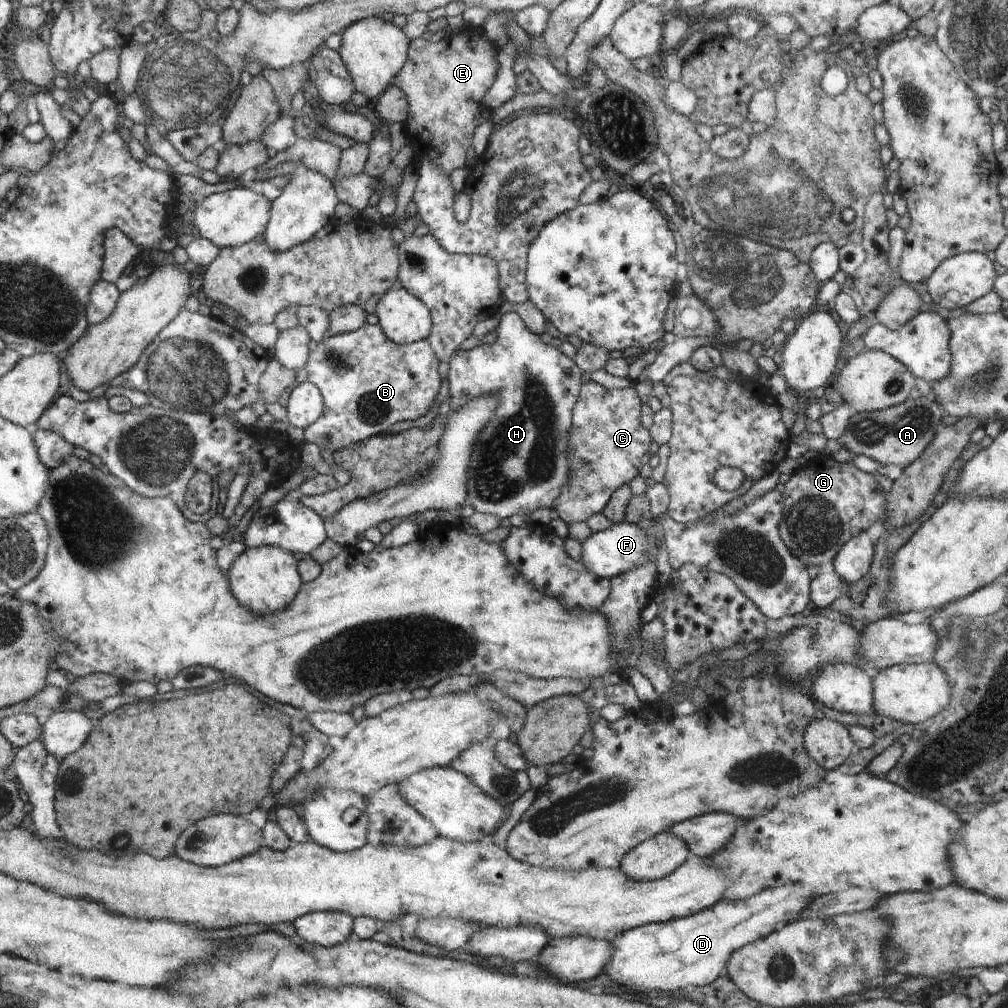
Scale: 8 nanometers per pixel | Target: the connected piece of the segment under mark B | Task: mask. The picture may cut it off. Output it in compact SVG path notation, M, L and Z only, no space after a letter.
M368 322L355 331L341 335L328 335L310 352L305 364L308 381L317 385L324 396L325 410L320 419L304 429L306 442L314 442L321 449L331 450L348 447L356 442L382 435L386 430L402 420L416 420L424 416L440 390L438 376L438 356L428 338L412 344L398 344L385 335L379 324Z

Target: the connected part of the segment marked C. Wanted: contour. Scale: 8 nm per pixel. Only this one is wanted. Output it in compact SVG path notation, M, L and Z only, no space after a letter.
M592 380L582 384L569 436L569 483L552 506L554 516L566 523L586 521L601 512L615 490L638 475L653 441L640 423L640 407L633 386L608 390Z

